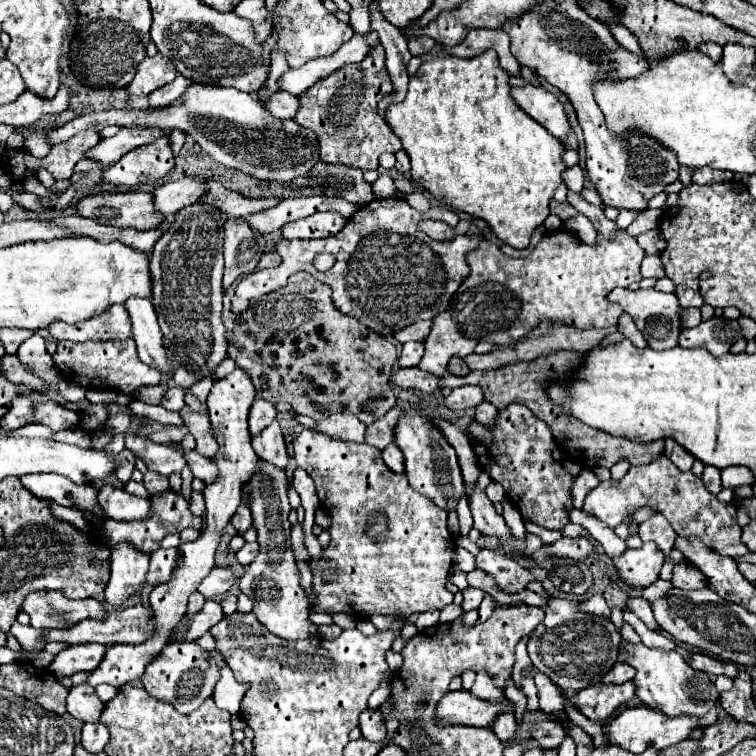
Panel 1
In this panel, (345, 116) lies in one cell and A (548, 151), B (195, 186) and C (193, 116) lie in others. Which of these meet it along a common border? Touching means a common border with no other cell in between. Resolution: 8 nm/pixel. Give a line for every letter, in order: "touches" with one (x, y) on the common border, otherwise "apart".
A: touches (393, 131)
B: apart
C: touches (313, 132)

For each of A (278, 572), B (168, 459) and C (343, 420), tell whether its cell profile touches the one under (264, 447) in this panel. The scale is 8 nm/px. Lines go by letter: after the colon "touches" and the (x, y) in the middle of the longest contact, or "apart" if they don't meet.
A: touches (272, 463)
B: apart
C: apart

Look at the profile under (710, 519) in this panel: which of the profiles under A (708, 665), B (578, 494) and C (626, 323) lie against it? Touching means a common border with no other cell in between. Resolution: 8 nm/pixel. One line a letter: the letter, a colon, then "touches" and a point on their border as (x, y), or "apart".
A: apart
B: touches (588, 492)
C: apart

